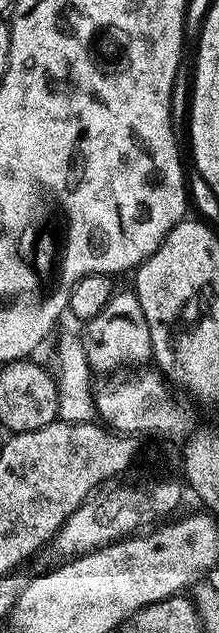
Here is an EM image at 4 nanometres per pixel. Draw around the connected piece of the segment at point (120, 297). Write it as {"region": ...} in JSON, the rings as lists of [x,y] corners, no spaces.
{"region":[[[127,288],[127,290],[116,289],[111,295],[111,299],[105,304],[105,308],[101,308],[101,312],[97,312],[97,316],[93,316],[83,327],[83,342],[84,350],[87,353],[88,364],[92,371],[99,372],[99,370],[105,372],[104,374],[110,372],[117,372],[121,366],[135,366],[138,367],[140,364],[138,362],[148,361],[151,358],[151,337],[149,336],[149,323],[145,321],[145,312],[141,312],[141,300],[137,300],[134,289]]]}

